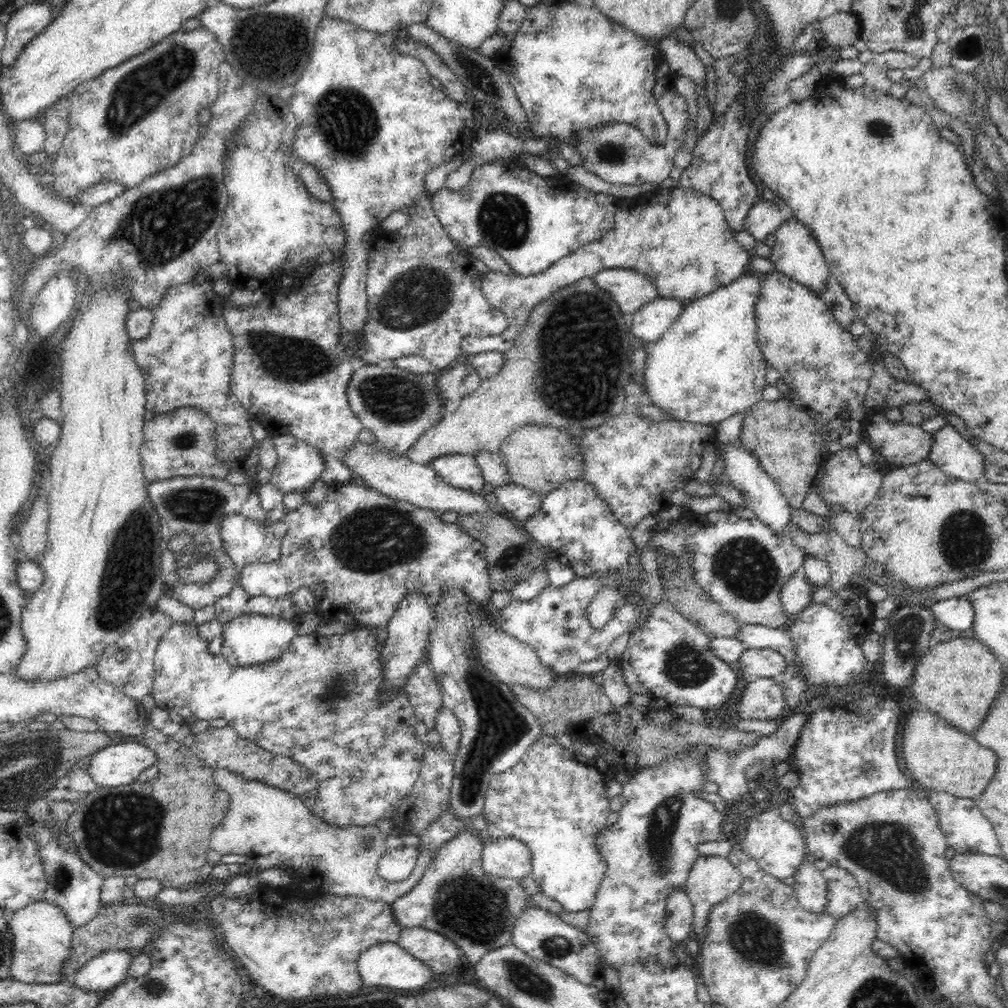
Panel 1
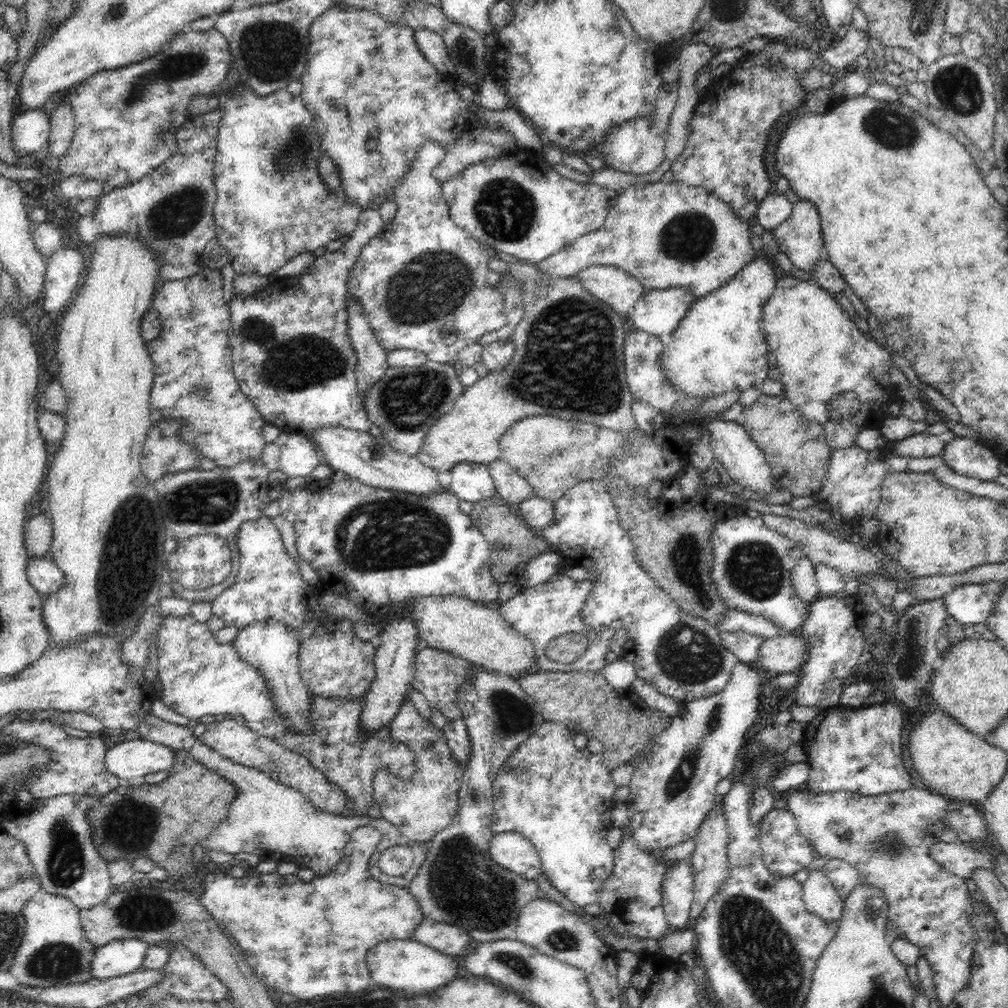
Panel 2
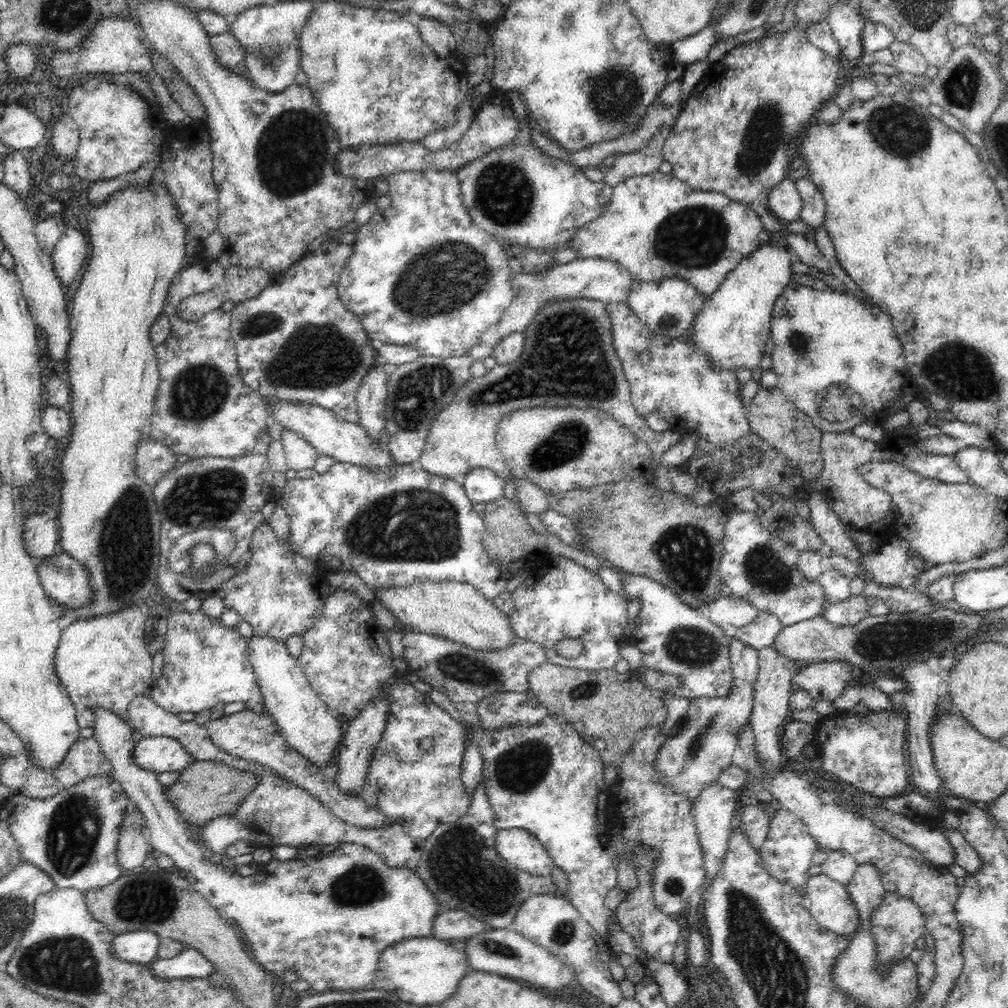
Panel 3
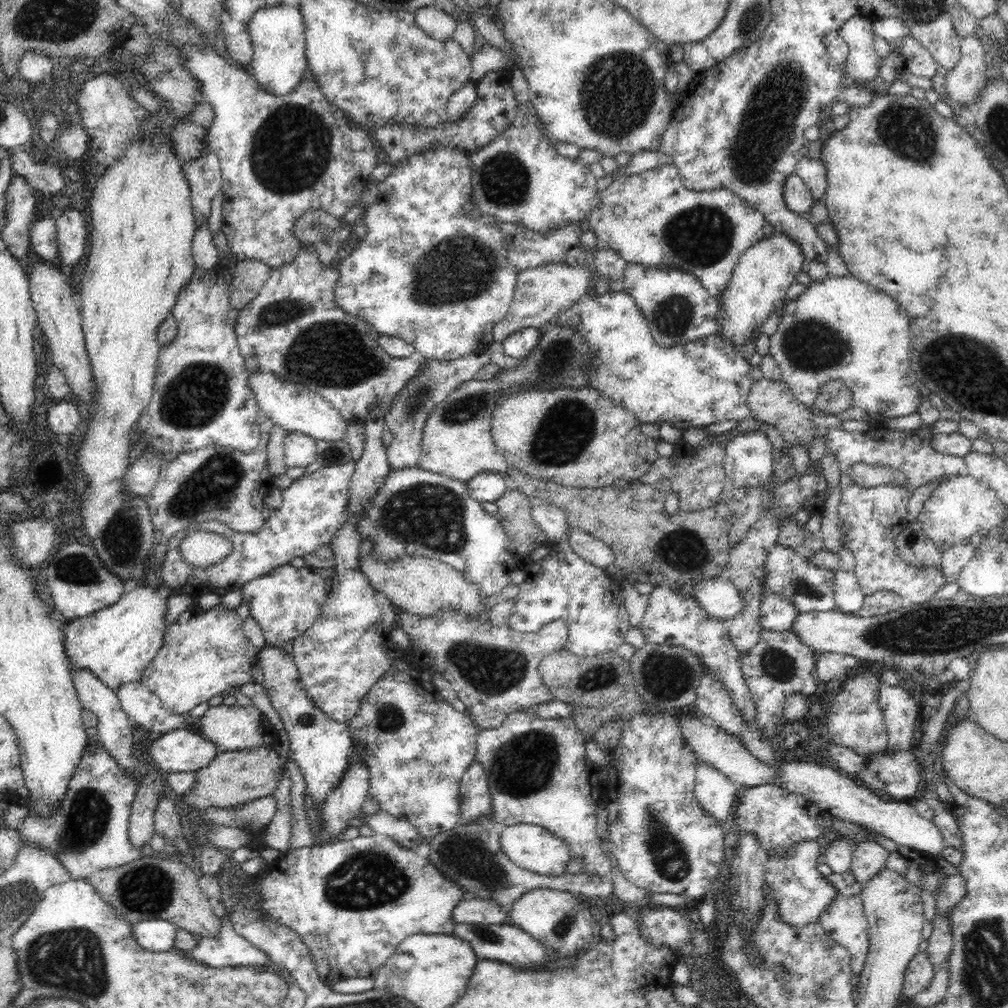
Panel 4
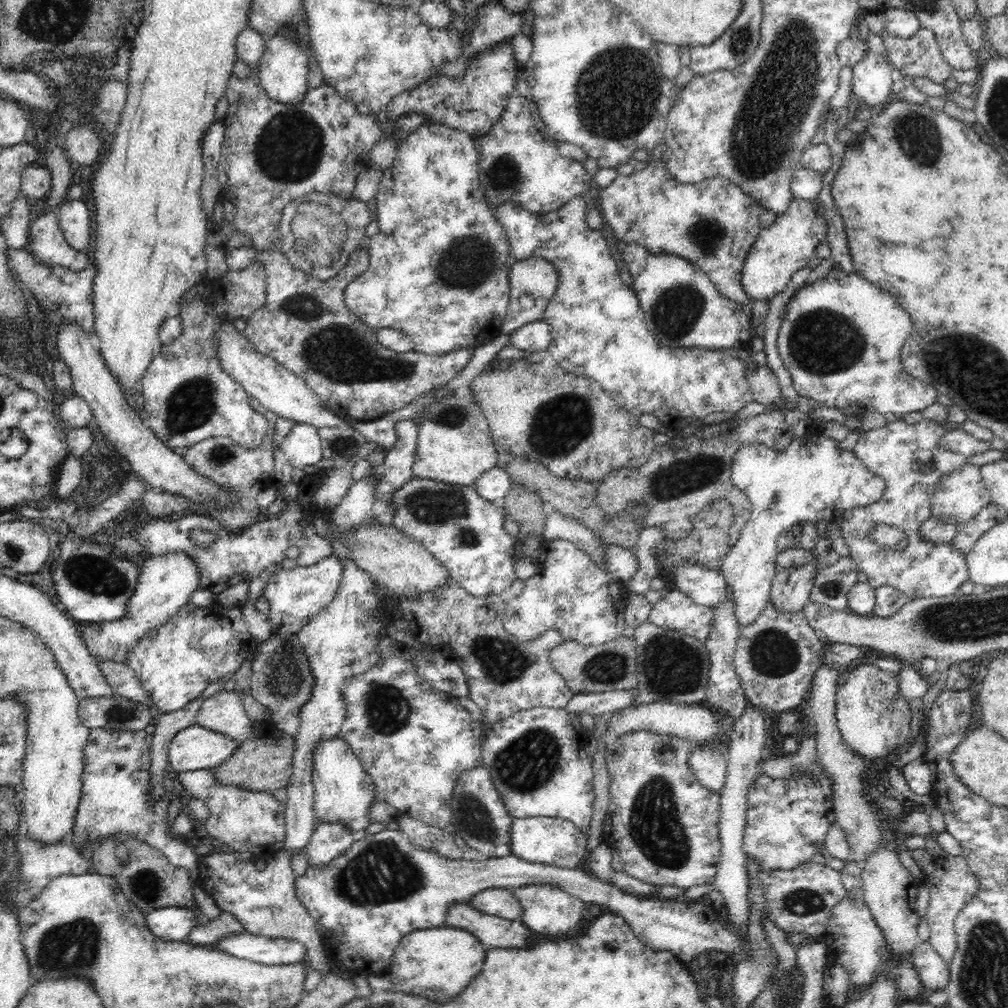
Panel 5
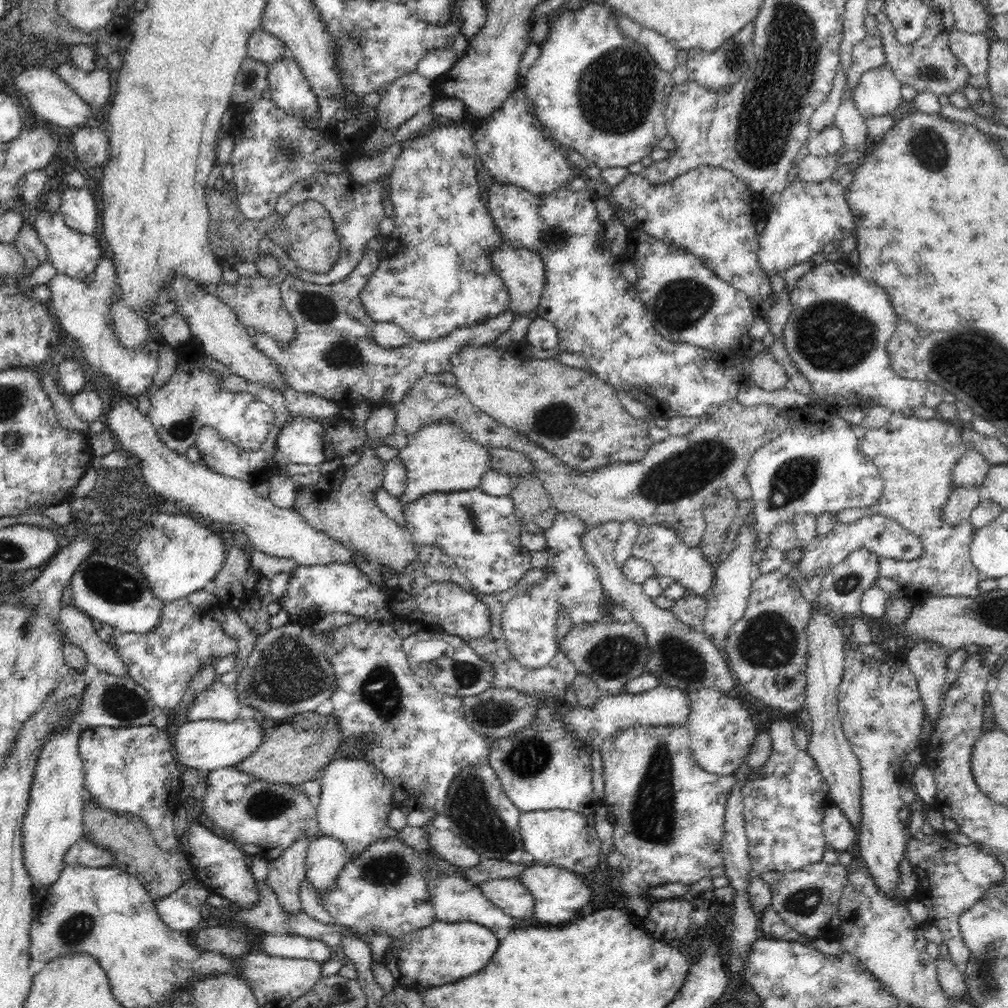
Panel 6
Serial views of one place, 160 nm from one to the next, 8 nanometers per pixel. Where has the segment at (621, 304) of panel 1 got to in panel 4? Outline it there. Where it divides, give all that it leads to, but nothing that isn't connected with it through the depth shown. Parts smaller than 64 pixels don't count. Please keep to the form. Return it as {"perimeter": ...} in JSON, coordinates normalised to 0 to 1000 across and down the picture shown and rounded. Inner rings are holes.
{"perimeter":[[[591,247],[583,264],[576,264],[574,261],[571,264],[544,262],[516,269],[504,313],[490,323],[489,337],[498,340],[514,327],[536,325],[552,315],[556,310],[564,308],[569,300],[573,300],[577,294],[590,286],[595,276],[605,277],[604,290],[619,290],[619,274],[622,264],[621,259],[606,247]]]}

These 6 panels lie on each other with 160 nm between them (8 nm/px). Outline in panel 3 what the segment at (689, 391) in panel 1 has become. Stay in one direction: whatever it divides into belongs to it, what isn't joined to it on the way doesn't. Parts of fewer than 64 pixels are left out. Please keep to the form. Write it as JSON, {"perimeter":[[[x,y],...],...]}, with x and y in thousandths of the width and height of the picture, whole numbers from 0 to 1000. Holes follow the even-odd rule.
{"perimeter":[[[755,243],[722,272],[708,292],[699,297],[688,317],[688,330],[682,335],[694,349],[701,351],[703,361],[713,367],[748,367],[754,363],[759,339],[765,332],[768,301],[788,274],[785,255],[783,246]]]}

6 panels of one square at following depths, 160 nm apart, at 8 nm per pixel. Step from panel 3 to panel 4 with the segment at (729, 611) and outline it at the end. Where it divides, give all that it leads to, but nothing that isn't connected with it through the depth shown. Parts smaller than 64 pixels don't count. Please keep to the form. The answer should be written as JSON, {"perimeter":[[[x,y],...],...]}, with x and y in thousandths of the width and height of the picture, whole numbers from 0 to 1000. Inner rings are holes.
{"perimeter":[[[712,571],[690,577],[683,589],[688,592],[700,608],[714,615],[726,615],[738,601],[734,586]]]}

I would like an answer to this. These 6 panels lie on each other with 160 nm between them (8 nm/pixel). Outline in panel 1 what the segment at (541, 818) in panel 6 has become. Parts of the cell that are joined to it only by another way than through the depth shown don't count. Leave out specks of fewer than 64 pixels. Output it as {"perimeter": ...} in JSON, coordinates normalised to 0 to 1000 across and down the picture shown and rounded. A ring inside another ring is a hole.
{"perimeter":[[[511,831],[482,835],[478,842],[478,863],[492,871],[519,872],[528,865],[525,841]]]}

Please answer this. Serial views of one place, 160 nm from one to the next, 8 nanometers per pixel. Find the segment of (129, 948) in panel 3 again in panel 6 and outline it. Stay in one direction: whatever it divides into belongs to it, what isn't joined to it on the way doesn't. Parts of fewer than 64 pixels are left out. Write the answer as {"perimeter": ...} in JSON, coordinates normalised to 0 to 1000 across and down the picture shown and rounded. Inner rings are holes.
{"perimeter":[[[181,883],[179,885],[171,885],[165,891],[157,893],[155,905],[165,919],[168,919],[175,925],[188,928],[200,919],[200,907],[198,907],[198,903],[190,895],[185,895],[177,887],[181,887]]]}

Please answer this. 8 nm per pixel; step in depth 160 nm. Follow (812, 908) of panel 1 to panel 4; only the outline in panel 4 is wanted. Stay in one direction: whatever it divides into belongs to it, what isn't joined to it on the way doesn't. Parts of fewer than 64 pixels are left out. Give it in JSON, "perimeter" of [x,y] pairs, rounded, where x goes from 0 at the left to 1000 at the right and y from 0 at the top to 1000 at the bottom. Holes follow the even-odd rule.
{"perimeter":[[[839,865],[838,867],[825,866],[819,872],[829,882],[830,886],[819,900],[819,903],[813,907],[811,915],[821,924],[821,927],[823,927],[823,930],[827,934],[833,936],[833,938],[843,943],[845,966],[853,966],[857,960],[856,956],[858,955],[862,941],[862,917],[858,908],[856,893],[854,892],[855,879],[852,875],[849,875],[847,868],[843,865]]]}

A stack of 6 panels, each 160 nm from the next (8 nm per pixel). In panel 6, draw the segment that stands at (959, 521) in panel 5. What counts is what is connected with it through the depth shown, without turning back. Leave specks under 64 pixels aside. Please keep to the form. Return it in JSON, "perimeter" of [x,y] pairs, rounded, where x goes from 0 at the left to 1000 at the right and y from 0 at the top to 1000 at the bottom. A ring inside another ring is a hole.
{"perimeter":[[[959,445],[944,465],[944,486],[952,482],[972,482],[983,460],[967,446]]]}

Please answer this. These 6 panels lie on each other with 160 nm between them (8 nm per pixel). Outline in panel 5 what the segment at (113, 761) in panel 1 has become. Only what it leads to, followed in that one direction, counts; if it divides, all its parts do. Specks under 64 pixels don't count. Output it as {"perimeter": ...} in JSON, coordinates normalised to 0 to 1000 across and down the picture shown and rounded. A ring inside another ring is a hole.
{"perimeter":[[[195,719],[187,720],[169,738],[169,760],[177,767],[210,764],[230,751],[238,737]]]}

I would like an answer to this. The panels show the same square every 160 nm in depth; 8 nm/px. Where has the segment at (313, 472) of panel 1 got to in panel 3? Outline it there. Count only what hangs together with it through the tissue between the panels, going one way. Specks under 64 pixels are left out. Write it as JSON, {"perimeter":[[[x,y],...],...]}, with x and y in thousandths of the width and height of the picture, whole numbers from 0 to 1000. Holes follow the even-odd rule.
{"perimeter":[[[283,427],[279,433],[284,458],[288,466],[304,466],[312,464],[316,448],[304,438],[297,431],[289,427]]]}

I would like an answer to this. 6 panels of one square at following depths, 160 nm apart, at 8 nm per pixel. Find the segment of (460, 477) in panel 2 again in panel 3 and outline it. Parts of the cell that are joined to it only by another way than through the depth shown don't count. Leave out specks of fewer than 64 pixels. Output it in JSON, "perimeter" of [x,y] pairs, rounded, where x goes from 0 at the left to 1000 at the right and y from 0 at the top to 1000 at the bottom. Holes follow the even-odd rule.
{"perimeter":[[[469,464],[461,470],[459,483],[469,499],[481,499],[498,493],[501,480],[501,475],[489,466]]]}

